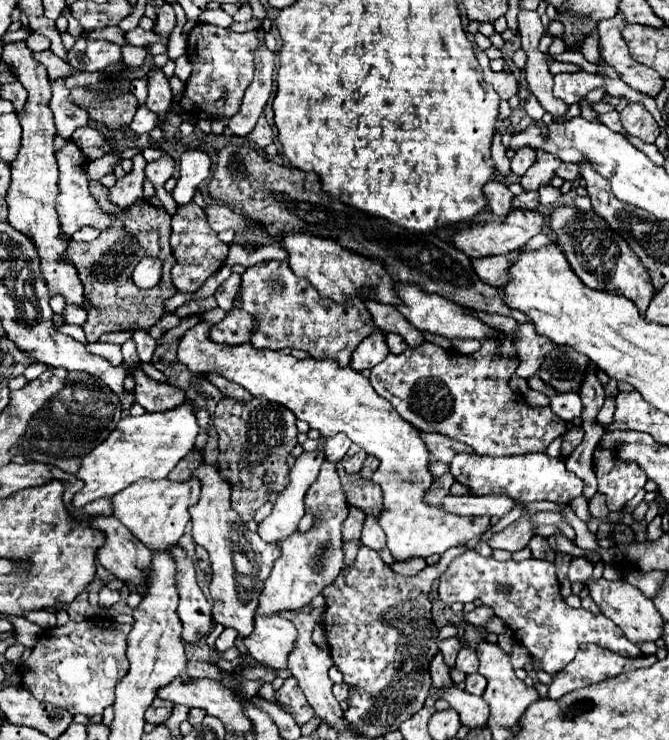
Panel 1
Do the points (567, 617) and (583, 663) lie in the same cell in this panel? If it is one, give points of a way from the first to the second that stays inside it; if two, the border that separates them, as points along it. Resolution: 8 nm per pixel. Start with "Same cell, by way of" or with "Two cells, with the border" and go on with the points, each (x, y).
Two cells, with the border (558, 674), (566, 665), (569, 665), (574, 660), (578, 649), (581, 646), (585, 646), (585, 644), (596, 644), (608, 651)

